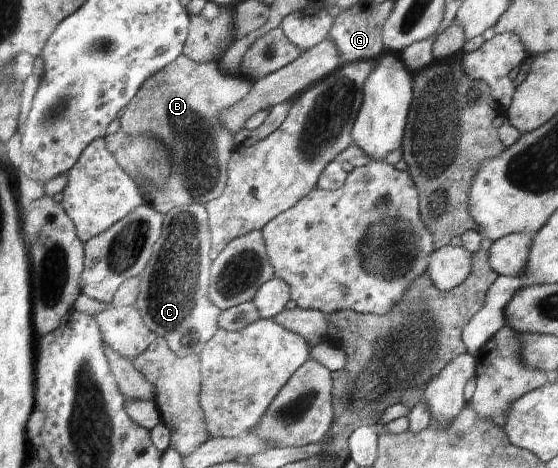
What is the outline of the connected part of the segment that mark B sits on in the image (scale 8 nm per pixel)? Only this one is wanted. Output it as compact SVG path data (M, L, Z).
M183 54L165 70L159 71L150 81L147 81L139 95L126 107L120 118L121 130L128 134L153 133L157 135L173 155L173 173L165 185L149 183L142 191L146 194L147 201L161 213L168 214L176 207L191 205L191 203L209 203L226 191L229 182L229 161L233 157L233 141L229 141L229 133L215 133L217 113L221 115L225 107L235 105L235 101L245 98L245 91L249 91L253 80L243 76L229 75L219 71L217 63L195 63Z

